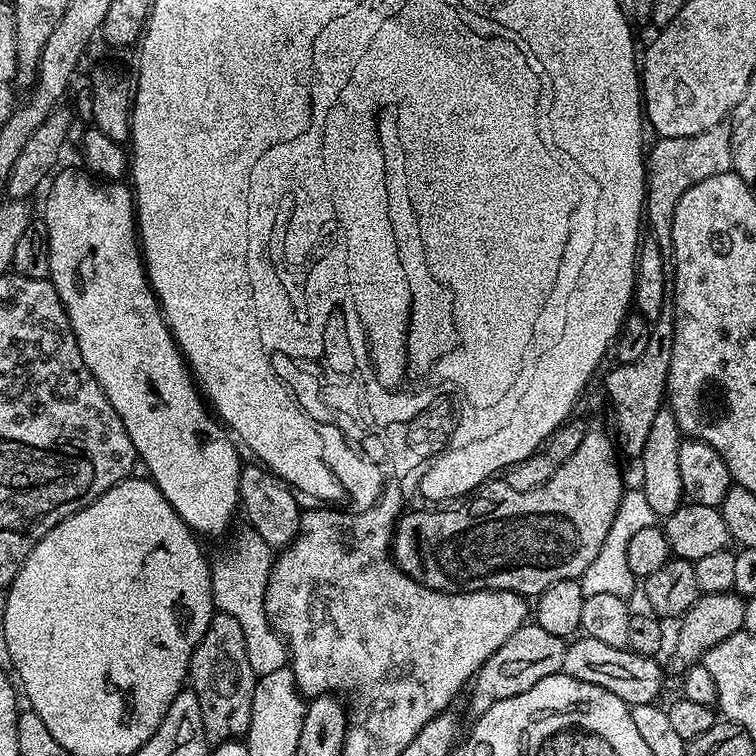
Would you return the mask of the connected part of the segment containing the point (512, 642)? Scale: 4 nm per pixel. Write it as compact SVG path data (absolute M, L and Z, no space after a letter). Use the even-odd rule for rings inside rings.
M526 622L486 662L475 674L470 684L472 697L468 700L469 717L475 718L486 714L490 706L502 702L506 698L514 698L514 694L526 694L530 686L538 686L542 678L557 675L564 667L564 655L568 649L565 637L555 636L542 630L534 622Z

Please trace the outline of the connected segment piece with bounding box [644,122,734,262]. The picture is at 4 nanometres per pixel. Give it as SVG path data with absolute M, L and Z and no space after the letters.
M731 123L715 124L710 126L710 130L702 130L702 134L694 134L693 136L683 136L682 138L670 138L665 136L657 139L656 145L649 147L646 152L646 175L644 177L644 212L646 213L646 228L650 231L651 239L658 242L658 246L662 250L662 258L664 261L671 261L672 258L672 223L674 222L674 210L678 206L678 202L682 198L682 194L686 194L686 190L690 190L690 186L694 186L699 180L706 178L714 178L714 174L722 174L723 172L731 172L734 168L734 139L732 140Z

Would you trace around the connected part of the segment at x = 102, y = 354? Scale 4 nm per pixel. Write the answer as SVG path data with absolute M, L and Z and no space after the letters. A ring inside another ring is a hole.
M57 171L51 177L50 185L52 184L52 189L49 190L48 197L44 200L42 219L48 231L48 241L50 242L50 279L52 285L58 290L58 298L62 298L62 306L70 318L70 326L74 330L78 350L82 350L82 362L86 362L90 374L94 374L94 378L100 383L100 389L106 394L110 406L114 406L118 418L122 418L122 426L126 426L126 434L130 434L130 442L134 446L137 457L142 462L146 462L148 475L152 483L158 486L158 490L162 490L166 502L170 502L170 506L174 506L174 510L182 518L182 522L186 522L186 526L193 532L197 534L205 532L208 536L220 536L227 530L228 523L235 516L238 516L238 509L240 508L242 459L240 460L239 454L236 453L237 445L234 443L233 437L222 427L221 421L206 407L205 401L194 383L193 373L190 371L179 346L176 345L172 331L168 328L168 322L164 318L159 299L148 282L146 265L142 259L142 248L138 243L138 220L134 215L133 189L124 182L103 184L99 179L89 175L87 171L79 171Z

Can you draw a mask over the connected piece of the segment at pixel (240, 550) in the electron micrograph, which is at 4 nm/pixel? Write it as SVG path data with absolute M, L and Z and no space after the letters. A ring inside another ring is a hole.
M241 526L232 540L232 549L217 558L212 570L212 602L216 612L230 614L242 626L242 638L246 638L246 658L250 658L250 670L257 678L282 670L288 663L288 645L272 628L264 609L266 586L270 582L274 549L258 534L258 530Z

